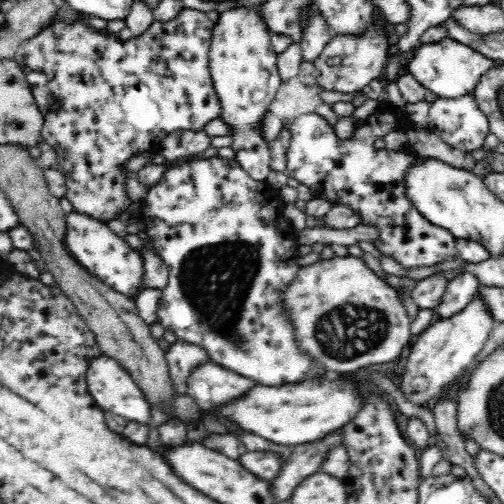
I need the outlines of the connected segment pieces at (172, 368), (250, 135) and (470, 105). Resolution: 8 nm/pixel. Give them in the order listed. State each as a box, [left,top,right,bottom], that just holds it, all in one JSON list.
[[165,337,212,397],[209,5,281,181],[428,95,489,152]]

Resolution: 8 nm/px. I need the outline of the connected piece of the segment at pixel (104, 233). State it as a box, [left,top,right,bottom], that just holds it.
[64,211,147,299]

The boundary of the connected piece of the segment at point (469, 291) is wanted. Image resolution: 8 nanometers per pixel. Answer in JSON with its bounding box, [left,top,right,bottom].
[434,273,480,319]

